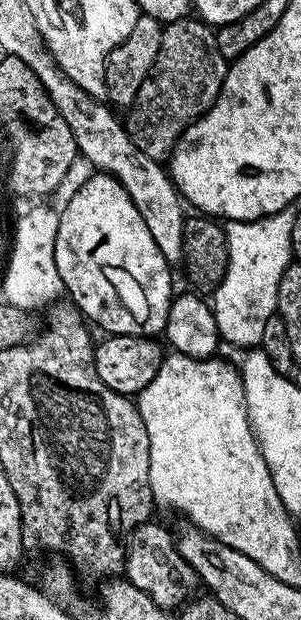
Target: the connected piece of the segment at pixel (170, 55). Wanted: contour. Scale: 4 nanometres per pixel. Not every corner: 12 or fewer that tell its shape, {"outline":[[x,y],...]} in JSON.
{"outline":[[166,23],[125,125],[166,159],[217,100],[228,65],[215,30]]}

